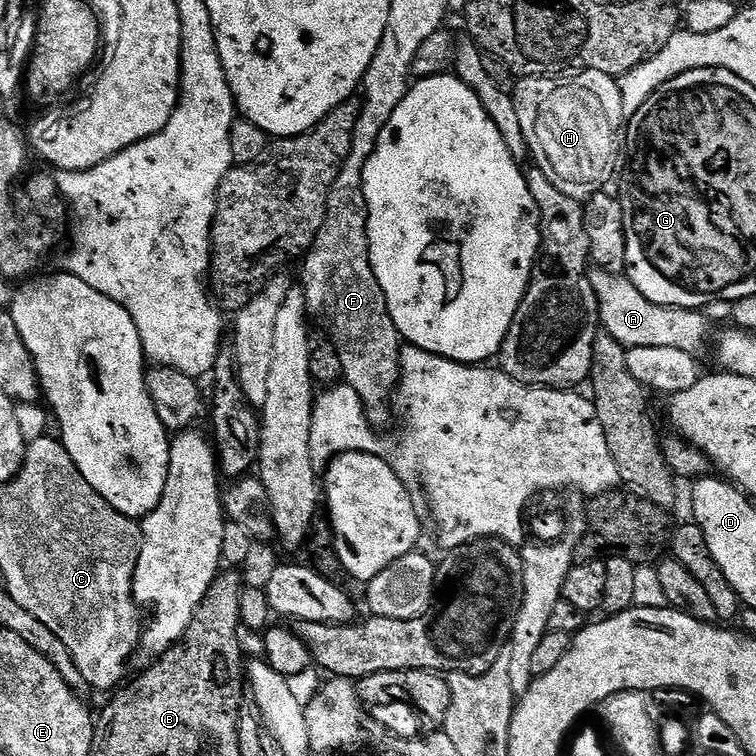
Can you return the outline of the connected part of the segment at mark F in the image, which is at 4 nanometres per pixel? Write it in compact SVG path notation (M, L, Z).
M361 135L352 141L352 149L338 174L334 178L334 186L328 195L328 213L324 219L322 230L316 235L312 247L303 257L304 307L311 319L325 328L327 339L334 342L338 350L338 358L342 358L343 383L349 384L362 398L367 409L368 421L373 426L381 426L388 420L388 408L384 403L397 391L400 383L400 350L402 337L394 326L394 318L390 318L390 310L386 306L386 294L382 294L382 286L378 286L378 278L372 269L368 253L368 207L364 197L364 167L374 147L373 137Z

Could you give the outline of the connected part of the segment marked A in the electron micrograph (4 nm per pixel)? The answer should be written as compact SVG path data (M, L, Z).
M619 272L591 273L594 294L600 303L600 322L603 331L609 332L626 349L638 346L674 346L674 350L699 353L708 336L710 323L703 313L691 308L667 308L650 302L646 294L634 286L627 275Z

